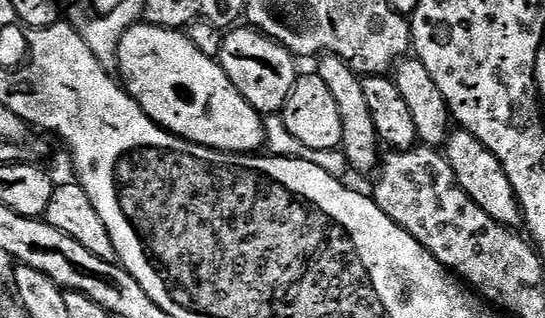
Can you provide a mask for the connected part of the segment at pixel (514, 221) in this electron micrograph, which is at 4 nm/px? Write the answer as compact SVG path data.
M459 128L448 137L445 147L447 163L453 168L453 172L462 188L470 198L475 201L477 208L485 208L493 220L497 220L502 226L519 228L524 225L523 208L519 204L519 198L515 195L515 188L509 182L509 176L505 176L505 168L501 168L501 160L481 144L468 132Z

